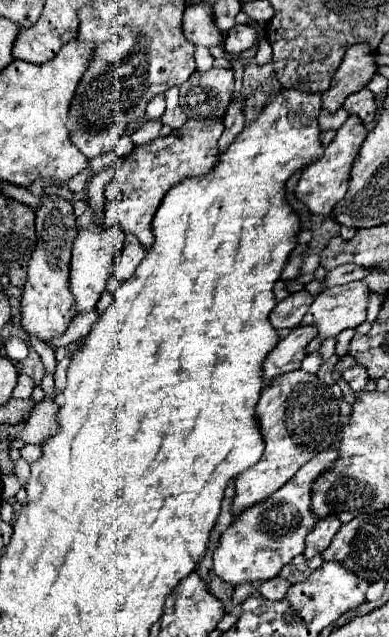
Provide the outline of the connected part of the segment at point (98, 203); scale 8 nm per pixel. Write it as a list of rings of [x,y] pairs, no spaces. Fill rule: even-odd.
[[[108,166],[102,172],[98,172],[90,184],[88,184],[88,206],[96,216],[104,214],[104,186],[114,178],[116,168]]]

